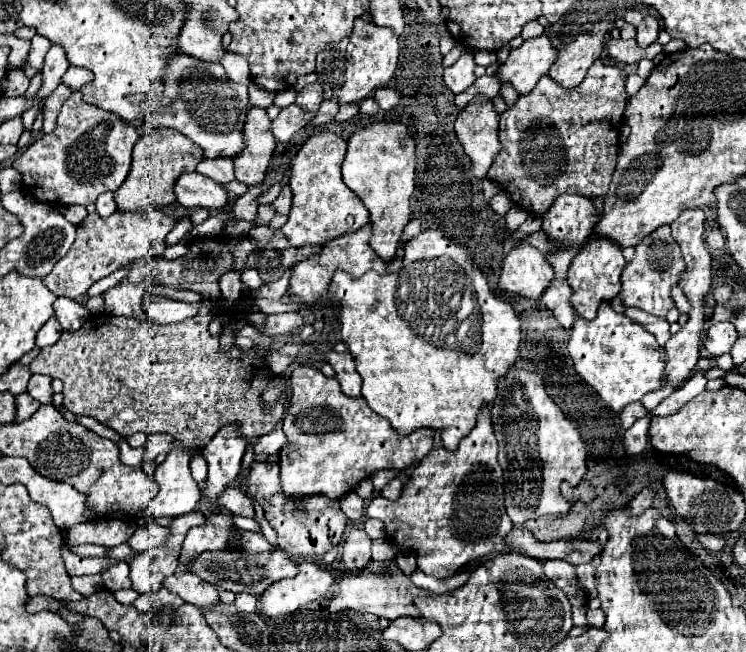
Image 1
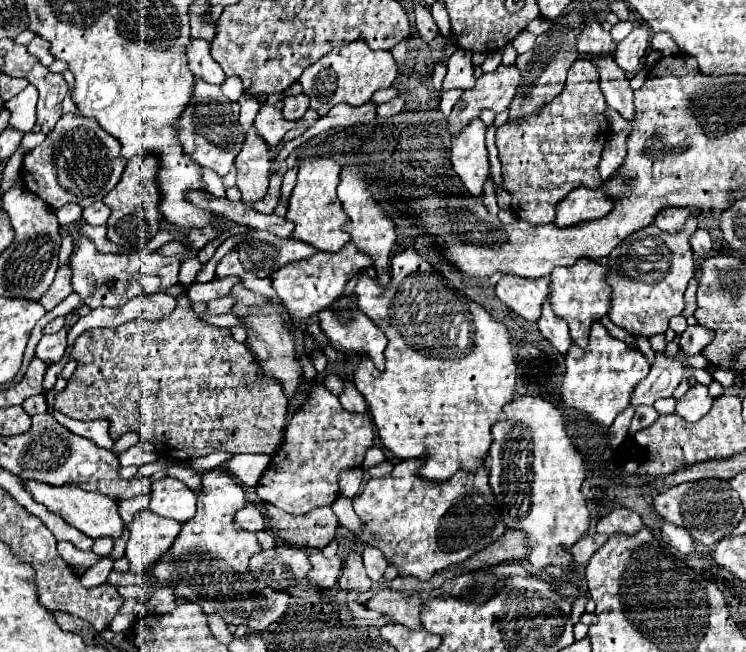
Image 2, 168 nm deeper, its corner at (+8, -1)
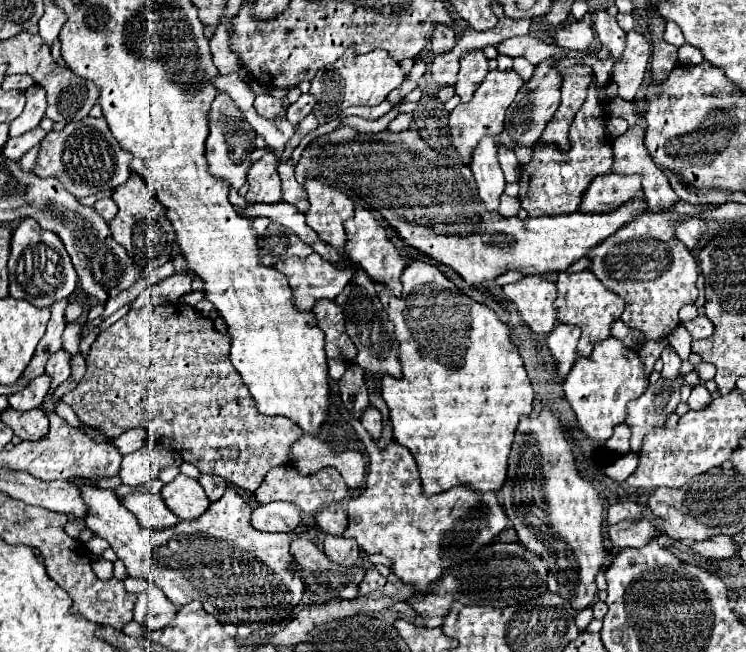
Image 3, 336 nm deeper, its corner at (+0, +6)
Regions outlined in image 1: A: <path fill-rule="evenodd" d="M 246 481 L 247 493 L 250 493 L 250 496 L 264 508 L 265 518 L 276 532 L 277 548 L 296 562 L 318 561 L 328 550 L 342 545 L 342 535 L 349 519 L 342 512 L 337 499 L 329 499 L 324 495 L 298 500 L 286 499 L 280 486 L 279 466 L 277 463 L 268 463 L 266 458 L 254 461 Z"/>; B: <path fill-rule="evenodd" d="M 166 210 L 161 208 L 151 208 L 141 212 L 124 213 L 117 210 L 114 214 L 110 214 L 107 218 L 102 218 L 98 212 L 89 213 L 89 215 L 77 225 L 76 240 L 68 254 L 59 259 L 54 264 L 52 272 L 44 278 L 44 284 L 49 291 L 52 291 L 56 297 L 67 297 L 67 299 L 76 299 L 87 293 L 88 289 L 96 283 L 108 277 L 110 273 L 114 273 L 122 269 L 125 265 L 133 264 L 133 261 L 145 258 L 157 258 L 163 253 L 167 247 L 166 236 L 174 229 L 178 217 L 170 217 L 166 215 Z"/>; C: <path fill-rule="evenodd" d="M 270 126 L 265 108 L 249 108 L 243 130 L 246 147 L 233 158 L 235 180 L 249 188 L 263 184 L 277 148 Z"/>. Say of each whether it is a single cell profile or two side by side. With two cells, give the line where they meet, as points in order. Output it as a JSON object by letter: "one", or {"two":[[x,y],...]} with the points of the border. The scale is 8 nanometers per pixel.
{"A":"one","B":"one","C":"one"}

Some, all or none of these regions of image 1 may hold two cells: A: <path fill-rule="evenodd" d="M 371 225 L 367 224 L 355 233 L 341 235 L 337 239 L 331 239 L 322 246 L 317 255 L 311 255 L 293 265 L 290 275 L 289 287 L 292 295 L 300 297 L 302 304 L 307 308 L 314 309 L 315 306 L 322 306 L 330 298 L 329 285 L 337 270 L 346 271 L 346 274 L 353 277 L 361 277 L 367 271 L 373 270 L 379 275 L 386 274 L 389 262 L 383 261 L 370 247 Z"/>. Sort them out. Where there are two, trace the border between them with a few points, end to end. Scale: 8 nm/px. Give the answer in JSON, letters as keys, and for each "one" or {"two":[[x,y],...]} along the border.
{"A":"one"}

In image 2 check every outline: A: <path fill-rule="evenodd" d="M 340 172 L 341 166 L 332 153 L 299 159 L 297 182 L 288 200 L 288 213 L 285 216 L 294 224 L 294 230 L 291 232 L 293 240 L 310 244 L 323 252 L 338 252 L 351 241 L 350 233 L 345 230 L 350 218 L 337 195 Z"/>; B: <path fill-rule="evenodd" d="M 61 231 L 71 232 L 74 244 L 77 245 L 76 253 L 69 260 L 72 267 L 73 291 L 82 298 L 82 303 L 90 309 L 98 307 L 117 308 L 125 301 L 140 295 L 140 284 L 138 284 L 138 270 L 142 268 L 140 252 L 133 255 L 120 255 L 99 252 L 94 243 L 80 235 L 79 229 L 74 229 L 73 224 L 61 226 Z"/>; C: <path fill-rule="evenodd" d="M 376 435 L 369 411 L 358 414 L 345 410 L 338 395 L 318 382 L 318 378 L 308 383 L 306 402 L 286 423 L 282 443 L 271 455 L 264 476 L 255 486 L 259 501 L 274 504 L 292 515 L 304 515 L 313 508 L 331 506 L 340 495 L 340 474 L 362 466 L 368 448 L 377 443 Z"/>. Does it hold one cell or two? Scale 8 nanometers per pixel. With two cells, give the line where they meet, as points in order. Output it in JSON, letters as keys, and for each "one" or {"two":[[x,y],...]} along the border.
{"A":"one","B":"one","C":"one"}

